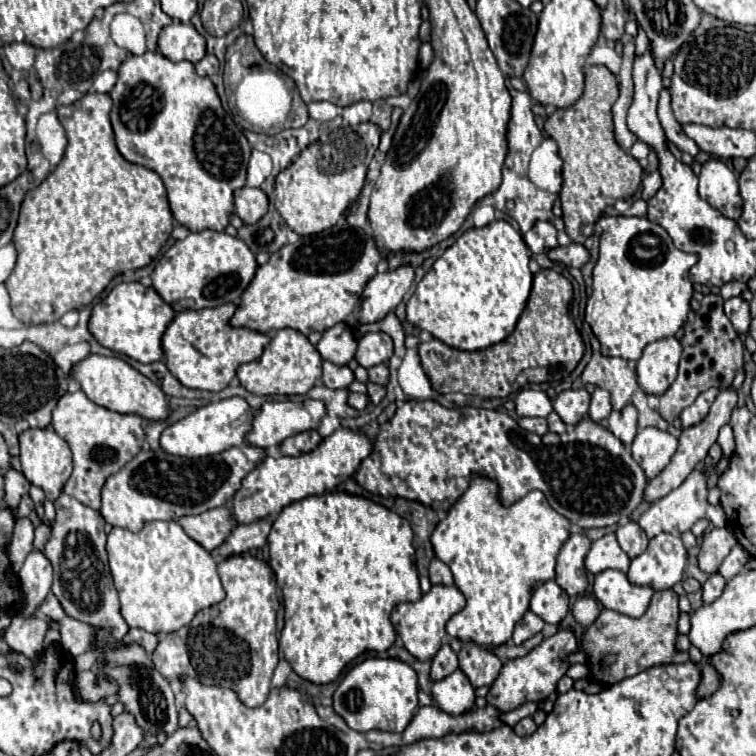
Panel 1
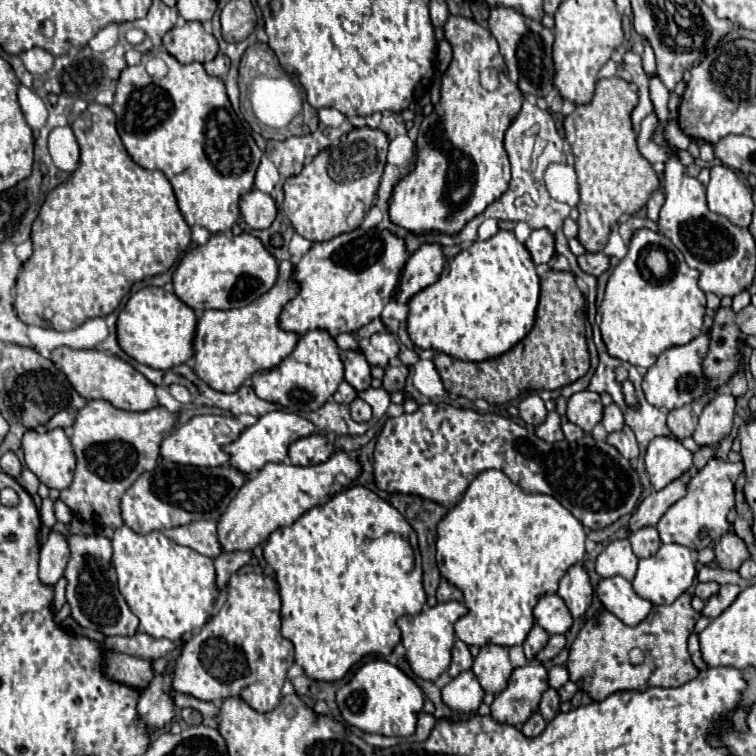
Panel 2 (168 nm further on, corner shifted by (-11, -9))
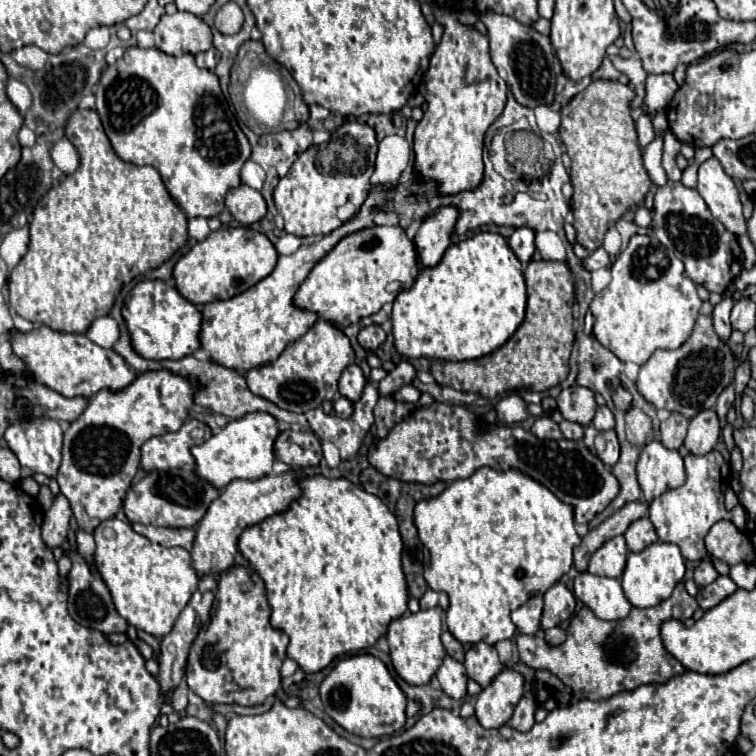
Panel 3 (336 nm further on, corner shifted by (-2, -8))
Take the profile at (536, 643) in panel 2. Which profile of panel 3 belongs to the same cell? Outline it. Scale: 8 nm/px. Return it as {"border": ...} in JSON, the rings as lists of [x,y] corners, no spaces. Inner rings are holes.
{"border":[[[679,582],[671,594],[671,598],[663,600],[659,606],[653,608],[633,608],[625,620],[607,622],[599,620],[589,608],[581,608],[566,629],[567,638],[561,646],[547,646],[542,634],[527,636],[517,634],[515,644],[521,652],[521,662],[535,668],[535,670],[549,670],[553,672],[563,684],[567,684],[577,698],[587,700],[609,700],[611,696],[623,690],[635,690],[643,684],[663,684],[683,672],[687,668],[667,652],[661,640],[661,624],[675,618],[687,620],[697,610],[695,598],[691,598]]]}

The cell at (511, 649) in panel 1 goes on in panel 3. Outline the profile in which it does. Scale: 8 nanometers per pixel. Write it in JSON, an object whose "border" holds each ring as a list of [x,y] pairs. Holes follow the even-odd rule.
{"border":[[[549,628],[543,632],[543,638],[547,640],[549,646],[559,646],[565,640],[565,632],[561,628]]]}

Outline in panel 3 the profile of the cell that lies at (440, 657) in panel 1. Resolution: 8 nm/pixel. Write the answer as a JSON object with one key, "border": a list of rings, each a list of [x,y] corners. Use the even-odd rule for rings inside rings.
{"border":[[[445,628],[443,630],[443,636],[441,636],[441,640],[443,640],[443,646],[445,646],[445,650],[447,650],[447,654],[451,656],[451,658],[455,658],[455,660],[459,660],[459,662],[463,662],[463,646],[461,646],[461,642],[459,640],[455,640],[453,638],[453,634]]]}

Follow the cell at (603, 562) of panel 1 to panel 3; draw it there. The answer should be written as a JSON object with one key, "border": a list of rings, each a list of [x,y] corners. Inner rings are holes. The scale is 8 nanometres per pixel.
{"border":[[[615,536],[607,540],[589,560],[589,572],[595,572],[597,576],[611,576],[621,578],[627,562],[627,546],[623,536]]]}

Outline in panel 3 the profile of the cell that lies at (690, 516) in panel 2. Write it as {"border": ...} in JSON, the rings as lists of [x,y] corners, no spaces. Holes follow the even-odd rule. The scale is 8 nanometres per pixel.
{"border":[[[711,450],[703,456],[689,454],[685,456],[685,470],[685,484],[655,498],[649,506],[649,518],[657,530],[659,542],[677,544],[687,560],[701,560],[703,556],[707,556],[705,536],[711,530],[711,524],[719,520],[731,520],[733,524],[737,524],[737,528],[745,528],[745,510],[733,508],[731,512],[727,512],[723,506],[723,480],[725,476],[731,476],[731,468],[721,452]],[[739,514],[743,514],[743,520],[739,520]]]}

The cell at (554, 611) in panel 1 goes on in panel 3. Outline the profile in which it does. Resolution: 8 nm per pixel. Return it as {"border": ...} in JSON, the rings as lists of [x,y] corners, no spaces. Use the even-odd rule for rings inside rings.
{"border":[[[531,596],[527,604],[523,604],[511,614],[511,620],[521,634],[539,634],[541,614],[543,614],[543,596]]]}

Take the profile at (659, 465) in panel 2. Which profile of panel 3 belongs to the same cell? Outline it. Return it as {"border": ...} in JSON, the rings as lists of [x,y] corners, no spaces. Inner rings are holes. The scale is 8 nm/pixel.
{"border":[[[651,440],[641,448],[637,460],[637,480],[647,502],[685,482],[683,458],[677,450],[665,448],[659,440]]]}

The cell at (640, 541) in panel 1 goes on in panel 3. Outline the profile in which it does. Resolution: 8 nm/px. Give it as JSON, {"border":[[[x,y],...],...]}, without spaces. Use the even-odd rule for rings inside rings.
{"border":[[[639,518],[635,520],[627,532],[623,534],[625,540],[627,540],[627,548],[631,552],[641,552],[643,548],[651,546],[653,542],[657,542],[657,534],[655,534],[655,528],[651,524],[649,518]]]}

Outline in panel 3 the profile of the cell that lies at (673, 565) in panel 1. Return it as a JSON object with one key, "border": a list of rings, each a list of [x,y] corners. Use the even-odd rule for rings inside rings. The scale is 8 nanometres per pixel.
{"border":[[[655,542],[655,544],[647,546],[643,552],[629,554],[625,572],[621,576],[621,586],[625,590],[627,600],[635,608],[651,608],[655,604],[661,604],[663,600],[667,600],[667,596],[671,596],[673,588],[683,580],[683,574],[685,574],[685,560],[679,552],[679,548],[675,544]]]}

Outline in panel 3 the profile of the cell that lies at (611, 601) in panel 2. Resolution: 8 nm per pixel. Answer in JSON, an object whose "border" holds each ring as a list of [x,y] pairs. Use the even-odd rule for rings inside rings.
{"border":[[[581,572],[573,584],[575,596],[603,620],[623,620],[631,612],[631,602],[625,598],[617,578],[595,576]]]}

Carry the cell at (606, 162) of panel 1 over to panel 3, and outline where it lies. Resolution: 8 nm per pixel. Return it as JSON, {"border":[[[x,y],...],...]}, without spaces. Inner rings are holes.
{"border":[[[593,80],[569,106],[561,108],[559,136],[573,162],[573,214],[577,242],[587,250],[597,250],[611,222],[617,222],[633,204],[641,204],[651,188],[651,178],[643,166],[629,102],[635,92],[617,80]]]}

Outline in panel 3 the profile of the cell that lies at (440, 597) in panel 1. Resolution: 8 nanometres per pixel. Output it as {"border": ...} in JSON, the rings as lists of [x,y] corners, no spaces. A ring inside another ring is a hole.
{"border":[[[429,608],[429,610],[419,610],[417,614],[405,614],[389,624],[387,630],[387,642],[391,648],[391,662],[395,672],[409,684],[421,686],[429,684],[437,668],[441,666],[445,654],[445,648],[441,644],[441,608]]]}

